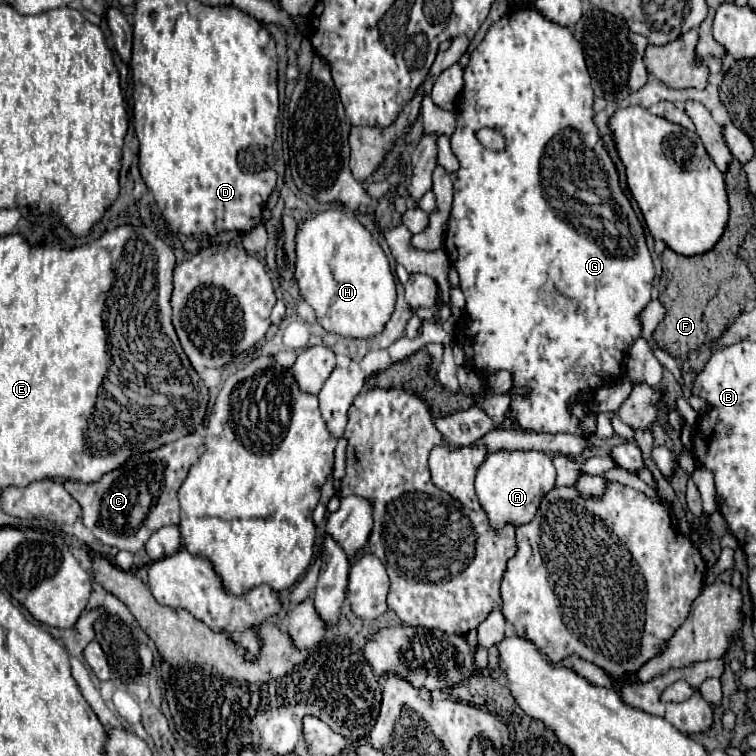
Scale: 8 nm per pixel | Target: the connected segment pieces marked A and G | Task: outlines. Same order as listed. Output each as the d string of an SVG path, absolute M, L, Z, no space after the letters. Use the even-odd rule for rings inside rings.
M495 450L489 452L481 464L475 490L483 510L489 516L493 528L501 528L511 522L515 526L527 524L537 512L543 496L555 486L555 466L545 452L539 450Z
M519 8L513 14L501 16L499 22L495 22L481 44L471 52L469 66L465 70L465 88L461 94L461 104L457 110L457 130L451 136L451 150L457 156L461 168L451 174L453 180L453 208L449 216L449 228L445 236L445 250L449 254L451 264L457 268L463 294L467 298L467 320L465 330L457 340L463 344L463 350L467 354L467 362L477 370L511 370L513 372L513 400L511 410L517 416L519 424L527 432L571 432L571 434L583 434L579 430L579 420L567 412L567 406L571 402L587 402L591 394L601 388L603 384L619 378L621 374L621 362L627 352L627 348L637 340L639 336L639 320L637 314L645 308L645 304L651 300L651 282L655 278L655 268L651 262L651 254L645 244L643 226L637 220L631 202L623 194L619 186L617 170L603 150L603 142L599 138L599 132L593 124L593 88L591 88L591 76L585 66L585 56L581 44L575 40L573 32L567 26L555 24L547 20L537 8ZM479 128L495 128L505 138L505 150L493 152L479 144L475 138L475 132ZM527 386L531 390L529 398L517 396L519 390Z

